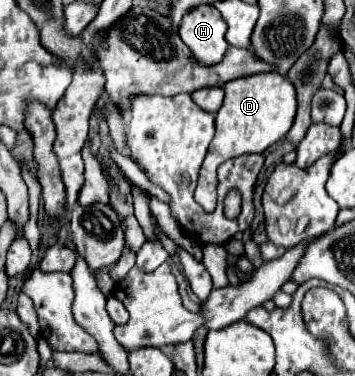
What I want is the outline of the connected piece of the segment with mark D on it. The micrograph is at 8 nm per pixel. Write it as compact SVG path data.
M277 71L271 73L257 73L257 75L247 75L233 79L225 83L223 87L225 99L221 109L217 111L215 117L215 137L207 149L201 173L199 173L199 183L195 189L195 201L211 213L217 203L217 173L215 169L237 155L245 153L263 153L269 145L277 143L287 135L287 131L293 125L295 119L295 87L287 77L281 77Z

